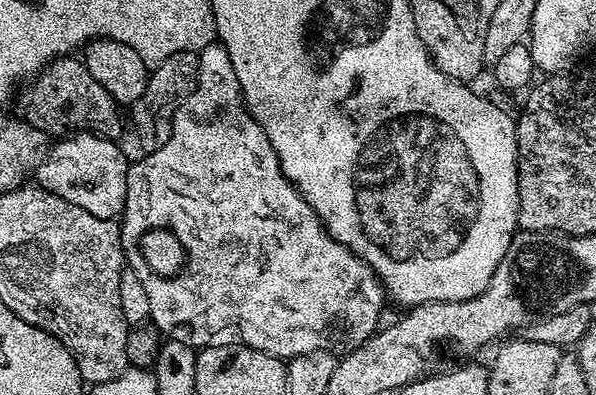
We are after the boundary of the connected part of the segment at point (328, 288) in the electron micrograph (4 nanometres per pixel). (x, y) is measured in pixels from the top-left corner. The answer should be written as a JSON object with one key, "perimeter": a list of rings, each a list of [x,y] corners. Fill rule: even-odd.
{"perimeter":[[[214,41],[205,46],[198,54],[199,73],[197,74],[197,84],[195,85],[195,93],[191,93],[191,97],[187,97],[187,101],[183,101],[183,105],[179,105],[179,109],[173,118],[173,128],[171,129],[171,138],[168,139],[167,145],[163,145],[163,149],[155,149],[154,151],[142,154],[141,160],[130,162],[129,172],[127,173],[127,201],[125,202],[125,210],[120,216],[121,225],[121,249],[125,252],[125,261],[128,270],[135,273],[135,277],[139,277],[139,281],[143,281],[143,289],[147,292],[147,298],[151,300],[151,313],[149,318],[152,326],[157,326],[159,330],[166,331],[166,336],[174,339],[182,339],[184,343],[188,343],[194,349],[202,347],[218,347],[219,345],[235,345],[241,344],[242,347],[250,347],[251,349],[259,349],[263,353],[273,355],[282,361],[288,361],[306,355],[307,353],[315,353],[316,351],[327,351],[330,353],[348,353],[354,351],[359,345],[363,345],[378,330],[379,324],[382,322],[381,310],[387,304],[387,296],[381,282],[377,280],[373,270],[361,260],[355,253],[351,253],[351,249],[347,249],[339,241],[335,241],[329,236],[329,231],[323,224],[321,218],[317,216],[311,209],[311,205],[306,201],[296,187],[289,182],[288,177],[283,173],[283,169],[279,165],[279,157],[275,153],[275,149],[271,145],[271,141],[267,141],[267,133],[263,133],[261,126],[253,120],[249,115],[249,108],[245,106],[245,98],[239,89],[239,77],[235,77],[235,65],[231,65],[231,57],[227,57],[227,49],[219,41]]]}

